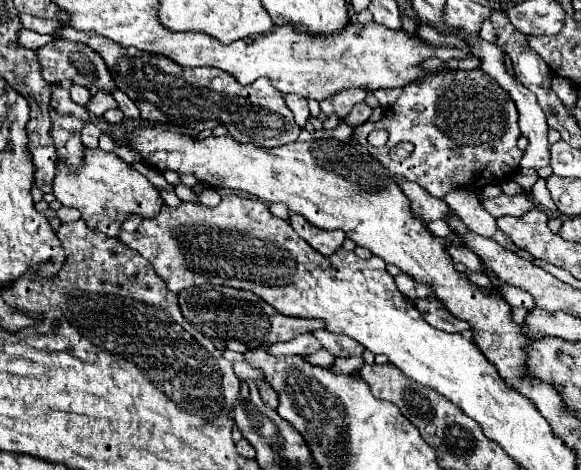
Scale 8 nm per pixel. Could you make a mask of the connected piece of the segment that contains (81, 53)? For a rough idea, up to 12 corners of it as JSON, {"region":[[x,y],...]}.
{"region":[[54,39],[38,49],[48,83],[70,79],[92,95],[116,87],[100,55]]}

